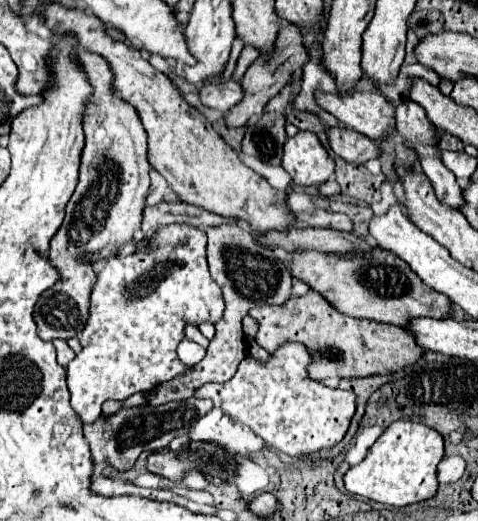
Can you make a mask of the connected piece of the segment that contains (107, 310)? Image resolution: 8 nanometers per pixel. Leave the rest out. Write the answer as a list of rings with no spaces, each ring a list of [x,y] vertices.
[[[168,225],[166,229],[154,233],[152,239],[158,241],[156,249],[152,251],[142,249],[142,253],[130,253],[106,261],[106,267],[98,273],[92,287],[90,317],[82,333],[78,333],[82,351],[66,367],[72,409],[82,417],[84,423],[94,421],[94,417],[102,413],[102,403],[108,399],[124,401],[142,389],[150,391],[156,385],[190,371],[190,367],[184,365],[176,355],[176,347],[184,339],[184,325],[200,325],[202,321],[216,323],[222,317],[222,291],[210,277],[206,265],[206,233],[190,225]]]

